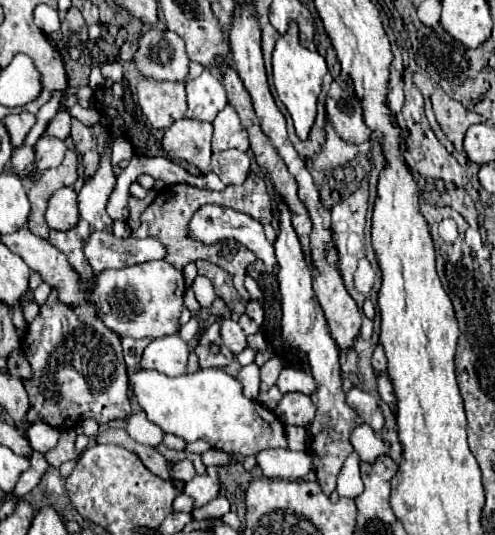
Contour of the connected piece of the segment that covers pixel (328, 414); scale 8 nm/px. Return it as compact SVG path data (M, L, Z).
M280 199L278 201L278 213L280 213L280 233L276 239L276 257L280 265L278 283L280 283L280 303L282 303L282 339L290 347L300 349L306 353L310 371L314 379L318 381L316 395L310 395L310 399L316 405L316 419L308 427L310 435L310 447L308 453L312 457L314 471L318 475L318 483L326 495L330 495L336 489L336 479L340 475L340 465L346 461L346 457L352 453L350 445L350 433L356 425L362 423L360 415L346 405L346 395L342 391L342 377L340 377L340 363L338 363L338 347L334 339L328 335L328 325L324 323L324 313L320 311L320 303L312 289L312 271L308 263L304 261L304 253L300 247L300 239L292 227L290 221L290 209Z

